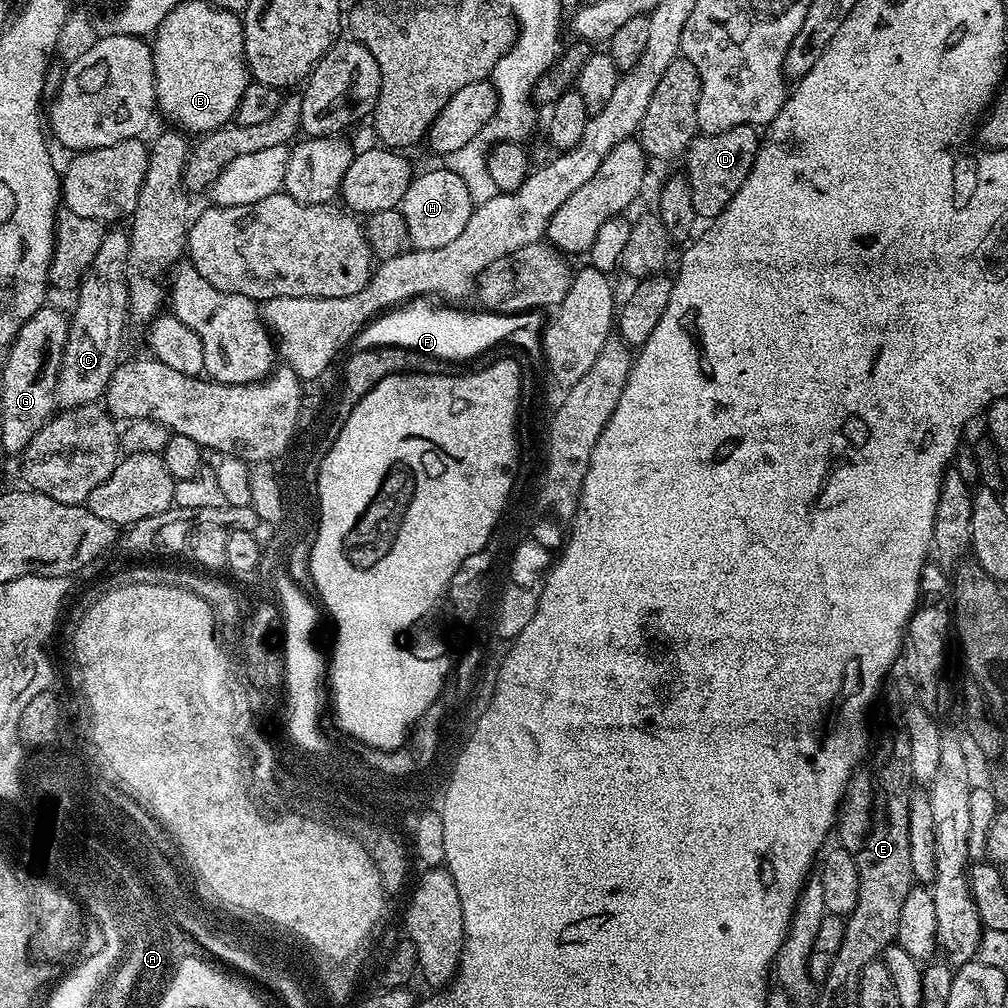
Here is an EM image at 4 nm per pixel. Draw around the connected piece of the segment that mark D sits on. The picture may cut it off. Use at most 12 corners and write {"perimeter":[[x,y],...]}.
{"perimeter":[[751,124],[697,135],[683,157],[711,222],[738,194],[761,137]]}

